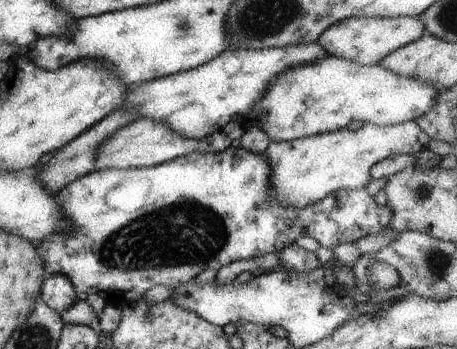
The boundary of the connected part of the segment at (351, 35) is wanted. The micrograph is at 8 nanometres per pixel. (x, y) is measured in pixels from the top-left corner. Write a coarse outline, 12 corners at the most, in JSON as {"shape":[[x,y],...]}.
{"shape":[[351,17],[318,43],[330,57],[376,65],[417,40],[417,17]]}

